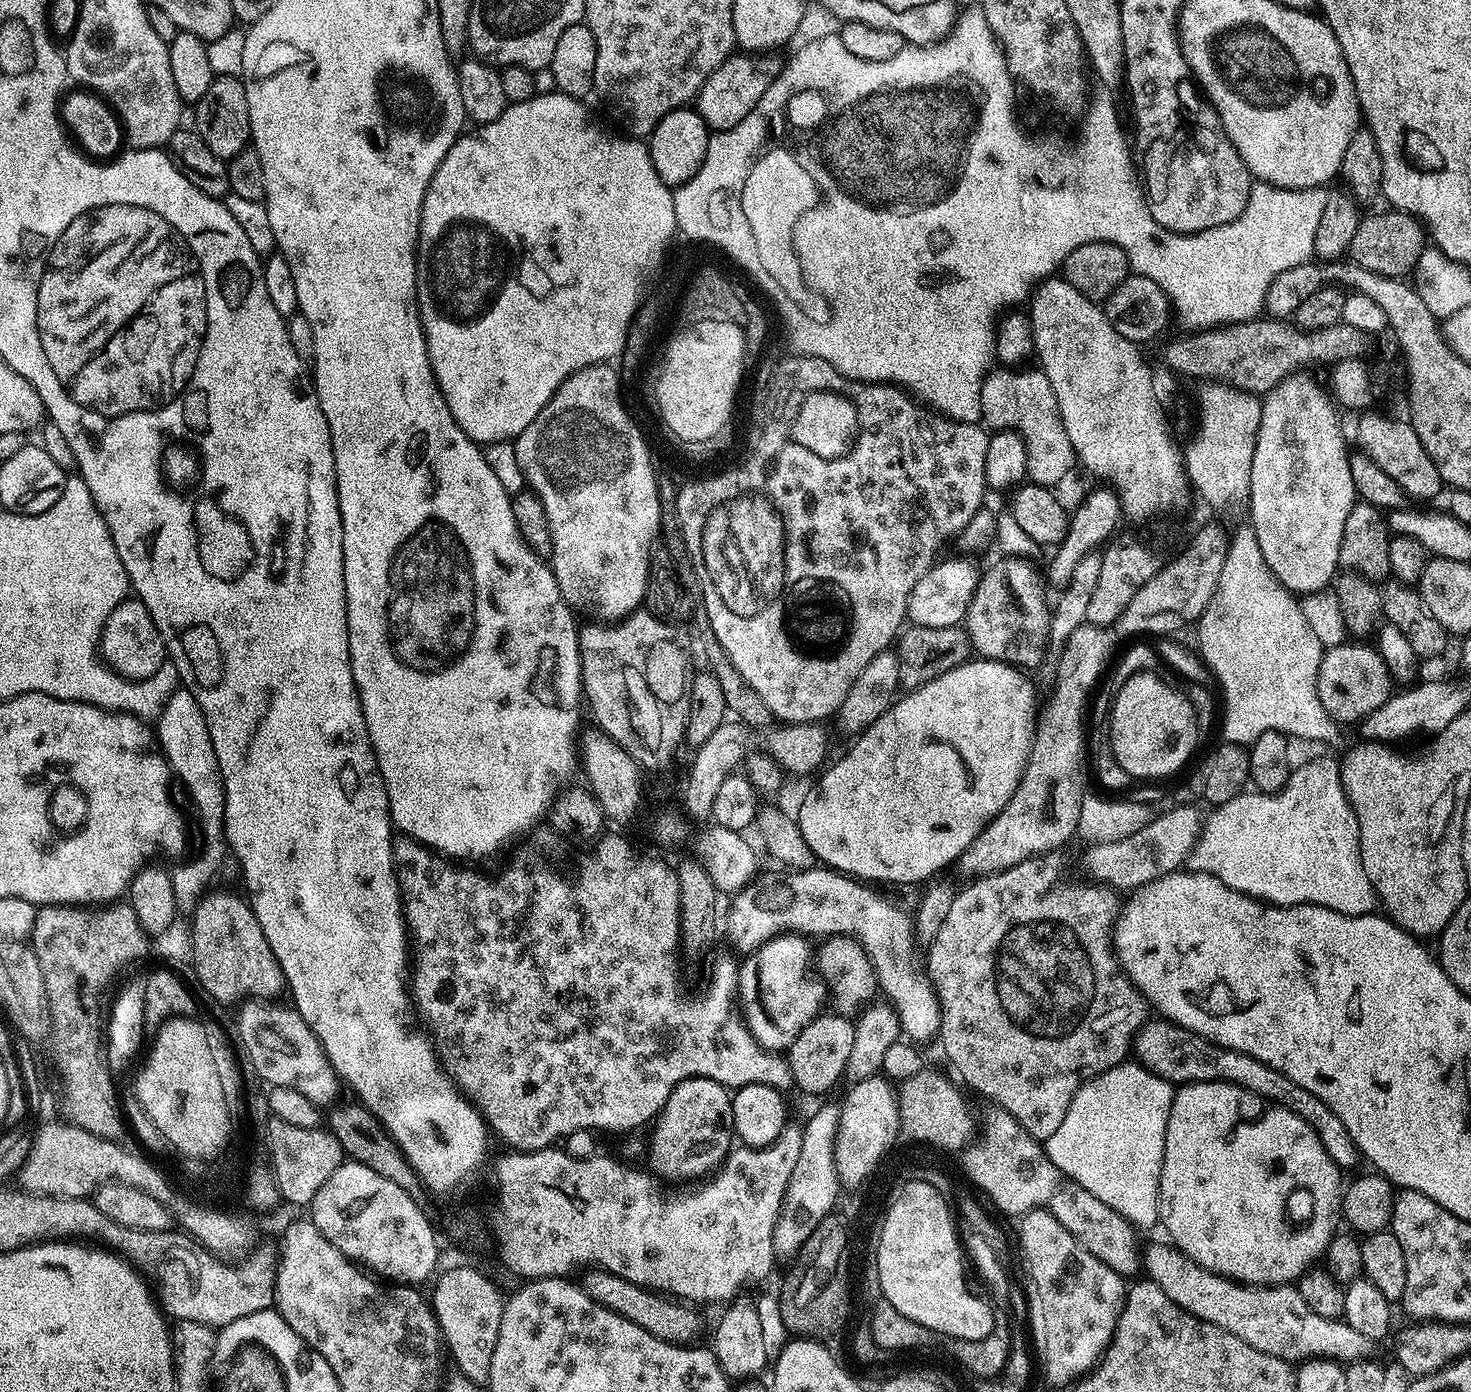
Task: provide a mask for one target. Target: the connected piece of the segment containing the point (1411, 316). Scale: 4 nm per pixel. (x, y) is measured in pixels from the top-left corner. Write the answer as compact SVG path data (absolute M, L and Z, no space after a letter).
M1347 259L1333 260L1328 263L1309 262L1290 266L1290 270L1282 270L1278 278L1270 286L1270 290L1264 299L1264 312L1273 320L1285 320L1295 317L1298 306L1310 298L1319 288L1325 286L1341 286L1348 290L1355 290L1366 294L1366 298L1371 298L1377 306L1382 306L1382 314L1386 314L1389 322L1396 320L1425 320L1433 319L1426 302L1422 302L1419 291L1415 287L1408 285L1409 281L1404 278L1394 276L1383 276L1374 270L1361 268L1355 262L1349 262Z

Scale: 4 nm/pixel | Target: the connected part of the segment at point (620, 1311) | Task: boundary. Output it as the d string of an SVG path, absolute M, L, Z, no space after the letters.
M588 1270L582 1279L584 1293L603 1308L609 1308L614 1314L642 1326L654 1338L662 1338L668 1344L688 1346L700 1332L700 1316L695 1307L684 1302L677 1302L656 1290L640 1288L634 1282L622 1278L613 1272L603 1270Z

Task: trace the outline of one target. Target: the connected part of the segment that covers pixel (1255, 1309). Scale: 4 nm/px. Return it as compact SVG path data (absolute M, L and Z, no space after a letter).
M1163 1243L1143 1245L1143 1271L1147 1279L1166 1290L1166 1298L1178 1302L1178 1306L1194 1314L1194 1318L1230 1330L1230 1334L1242 1338L1246 1346L1254 1346L1254 1350L1262 1350L1262 1354L1274 1354L1274 1358L1289 1362L1317 1358L1337 1362L1369 1359L1368 1351L1374 1348L1373 1341L1358 1334L1358 1330L1345 1324L1343 1319L1321 1318L1309 1312L1306 1302L1302 1302L1299 1287L1292 1284L1242 1284L1203 1268L1175 1244Z

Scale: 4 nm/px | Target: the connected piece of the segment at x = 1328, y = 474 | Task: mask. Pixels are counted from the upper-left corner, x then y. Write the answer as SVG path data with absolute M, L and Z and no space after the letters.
M1308 370L1285 377L1262 400L1262 422L1254 446L1254 462L1250 470L1248 500L1252 504L1250 526L1262 546L1266 566L1293 594L1322 591L1336 580L1340 568L1342 526L1358 497L1351 477L1350 449L1344 445L1344 428L1340 425L1337 405Z

